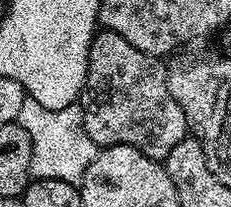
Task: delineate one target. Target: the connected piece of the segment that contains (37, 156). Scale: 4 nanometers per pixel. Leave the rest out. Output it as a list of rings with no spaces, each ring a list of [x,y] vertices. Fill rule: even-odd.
[[[24,98],[20,118],[20,127],[30,133],[32,156],[30,157],[30,176],[32,179],[53,179],[79,184],[86,169],[98,154],[96,143],[84,128],[84,112],[79,102],[66,105],[66,109],[45,109],[38,101]]]

